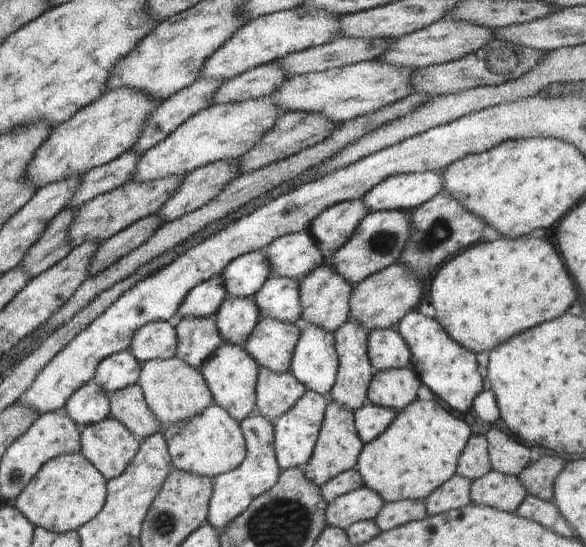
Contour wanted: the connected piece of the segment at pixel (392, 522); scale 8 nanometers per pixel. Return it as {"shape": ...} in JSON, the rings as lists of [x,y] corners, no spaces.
{"shape":[[[402,500],[384,502],[380,513],[373,519],[379,529],[390,531],[427,516],[425,500]]]}

